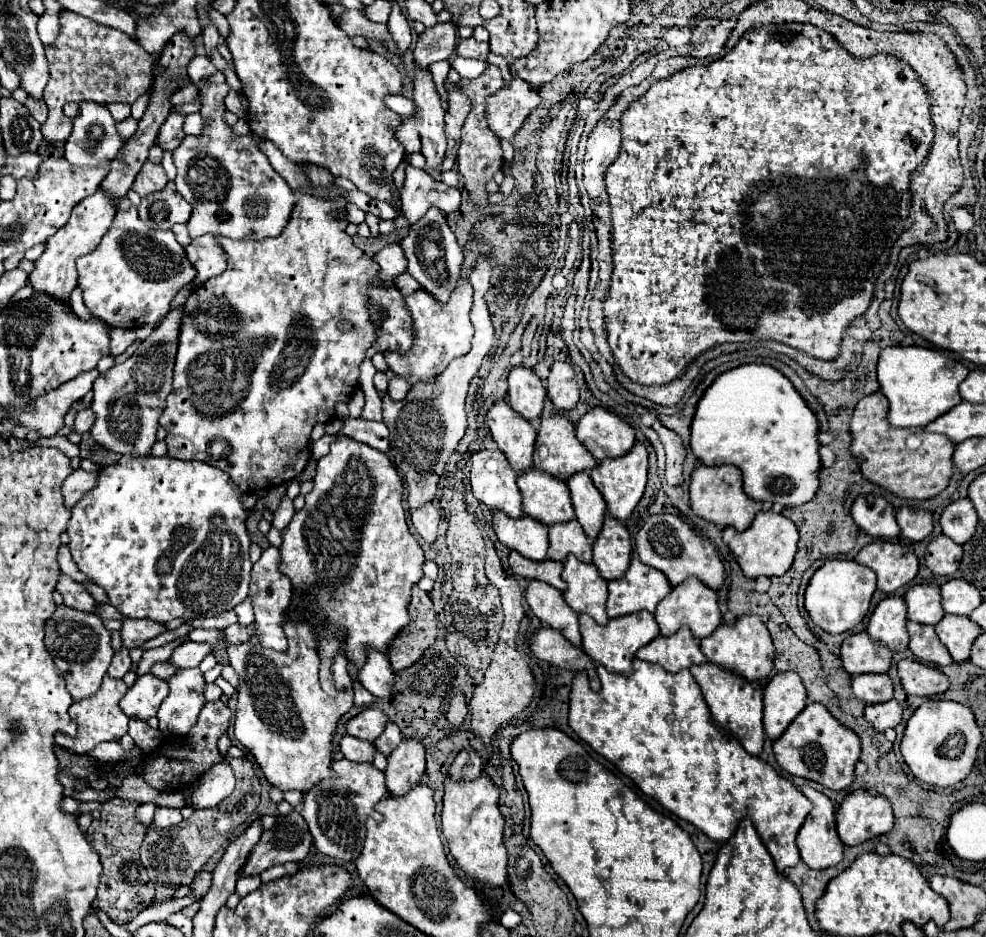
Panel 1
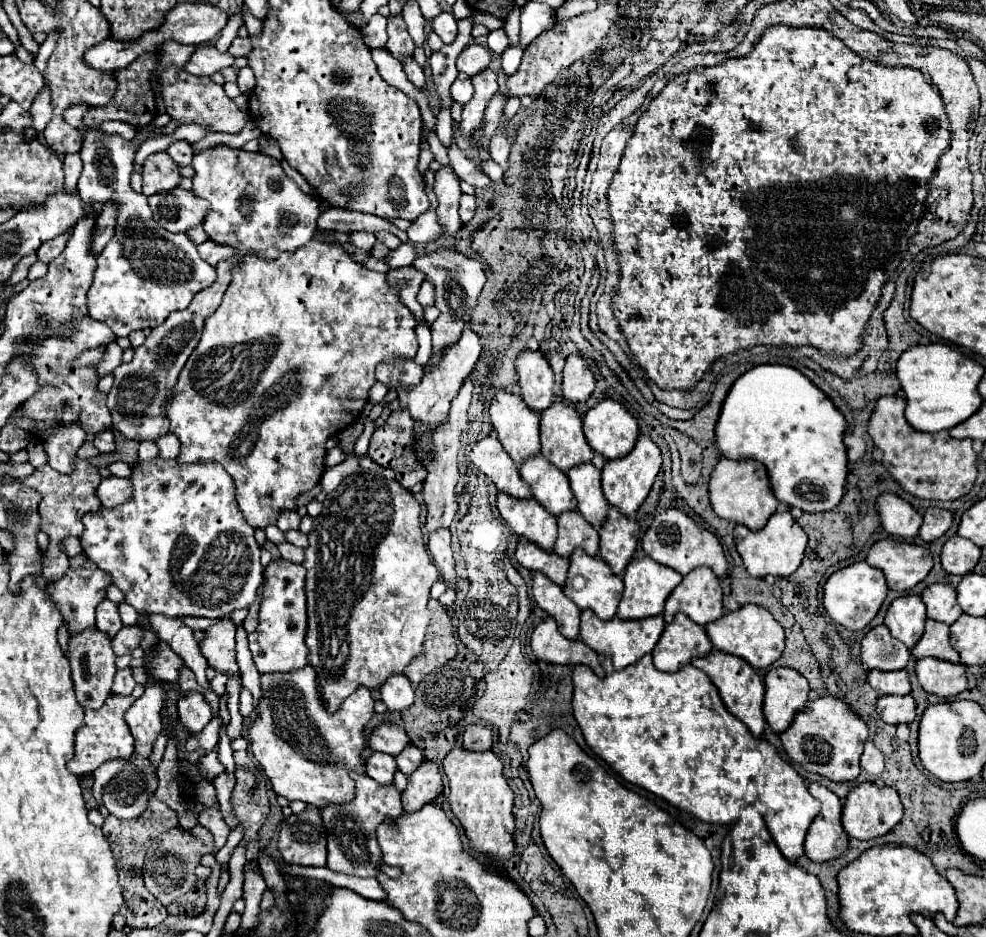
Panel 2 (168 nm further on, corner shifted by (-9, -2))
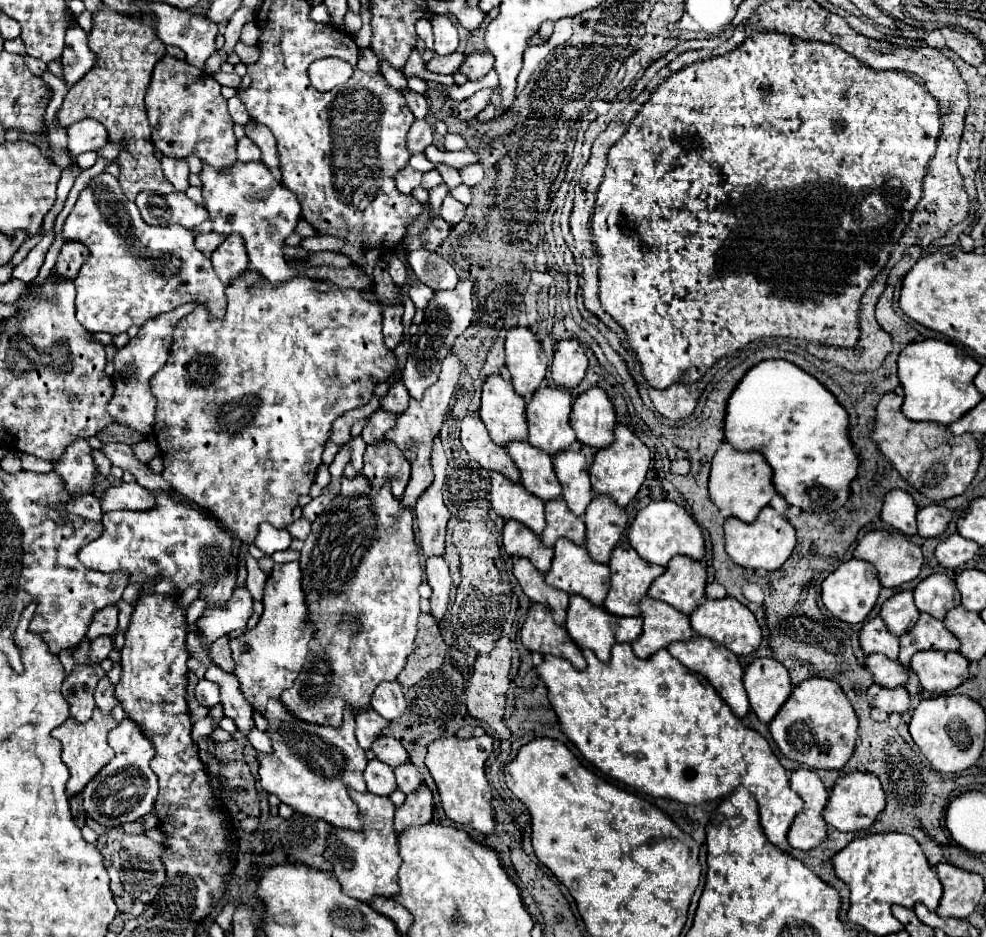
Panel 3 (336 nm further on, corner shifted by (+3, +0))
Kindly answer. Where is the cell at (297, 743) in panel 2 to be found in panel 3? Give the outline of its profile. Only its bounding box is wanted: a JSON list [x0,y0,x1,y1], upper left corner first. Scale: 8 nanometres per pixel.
[259,699,367,831]

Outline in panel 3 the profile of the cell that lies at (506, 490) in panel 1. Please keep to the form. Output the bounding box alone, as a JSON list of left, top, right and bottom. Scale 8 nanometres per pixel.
[461,413,519,481]

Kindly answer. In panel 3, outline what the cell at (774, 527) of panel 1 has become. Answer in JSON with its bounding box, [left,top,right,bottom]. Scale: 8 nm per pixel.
[725,505,795,571]

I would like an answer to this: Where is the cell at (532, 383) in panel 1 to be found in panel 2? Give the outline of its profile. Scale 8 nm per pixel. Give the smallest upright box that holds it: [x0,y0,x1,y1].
[517,351,553,413]

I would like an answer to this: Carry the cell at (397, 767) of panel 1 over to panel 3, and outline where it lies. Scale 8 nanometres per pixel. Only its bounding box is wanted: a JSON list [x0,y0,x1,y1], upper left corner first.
[395,785,433,833]

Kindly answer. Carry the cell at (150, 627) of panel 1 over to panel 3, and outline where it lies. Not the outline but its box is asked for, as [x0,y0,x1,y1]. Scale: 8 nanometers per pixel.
[89,637,111,663]

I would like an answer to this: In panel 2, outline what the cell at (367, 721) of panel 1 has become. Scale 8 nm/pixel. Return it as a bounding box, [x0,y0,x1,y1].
[369,721,409,755]

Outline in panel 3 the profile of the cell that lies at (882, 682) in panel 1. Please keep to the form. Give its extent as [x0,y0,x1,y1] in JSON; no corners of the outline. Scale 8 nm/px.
[867,653,909,687]

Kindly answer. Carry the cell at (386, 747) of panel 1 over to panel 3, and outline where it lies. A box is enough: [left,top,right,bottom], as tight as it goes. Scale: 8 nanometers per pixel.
[395,763,423,795]

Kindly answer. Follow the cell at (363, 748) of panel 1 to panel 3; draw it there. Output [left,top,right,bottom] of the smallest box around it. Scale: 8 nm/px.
[365,759,397,797]

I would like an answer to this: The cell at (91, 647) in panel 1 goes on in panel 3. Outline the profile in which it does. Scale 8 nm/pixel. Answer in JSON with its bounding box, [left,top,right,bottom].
[63,665,97,723]

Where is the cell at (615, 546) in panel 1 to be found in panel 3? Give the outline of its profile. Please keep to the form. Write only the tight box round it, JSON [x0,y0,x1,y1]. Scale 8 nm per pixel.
[583,495,627,563]

